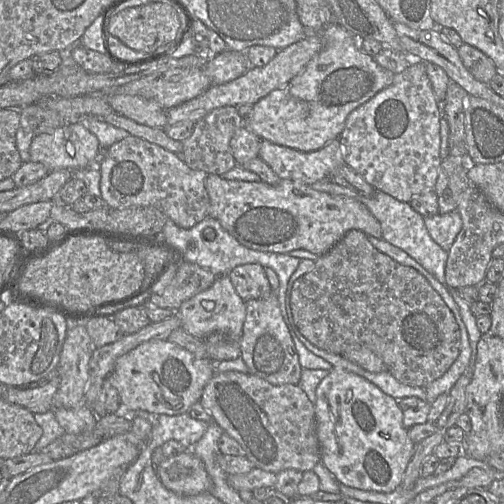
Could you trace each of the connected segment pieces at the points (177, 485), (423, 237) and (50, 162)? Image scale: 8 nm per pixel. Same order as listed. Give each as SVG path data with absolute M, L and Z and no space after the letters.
M191 450L166 458L157 470L164 487L181 496L210 492L211 479L203 462Z
M374 189L371 195L360 195L372 215L379 221L382 239L402 249L433 275L441 284L446 284L445 267L448 252L443 250L430 236L424 223L424 217L417 213L408 202L399 201L383 191Z
M72 123L35 135L30 160L42 163L48 172L60 169L82 172L96 164L98 152L98 138L82 123Z

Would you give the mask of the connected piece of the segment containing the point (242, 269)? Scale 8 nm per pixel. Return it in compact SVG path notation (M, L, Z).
M261 264L236 266L228 274L237 294L244 300L267 298L273 292Z

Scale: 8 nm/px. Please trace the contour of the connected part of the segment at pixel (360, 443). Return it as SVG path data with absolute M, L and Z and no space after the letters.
M333 368L316 388L316 433L321 463L344 485L376 492L392 492L401 485L415 444L403 425L403 411L395 398L355 373Z

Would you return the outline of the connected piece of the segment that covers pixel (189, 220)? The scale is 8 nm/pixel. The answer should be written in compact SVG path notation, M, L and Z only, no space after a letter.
M130 135L104 150L99 170L101 197L110 208L154 206L184 229L209 216L210 199L205 186L208 174L190 168L178 154L157 144Z

